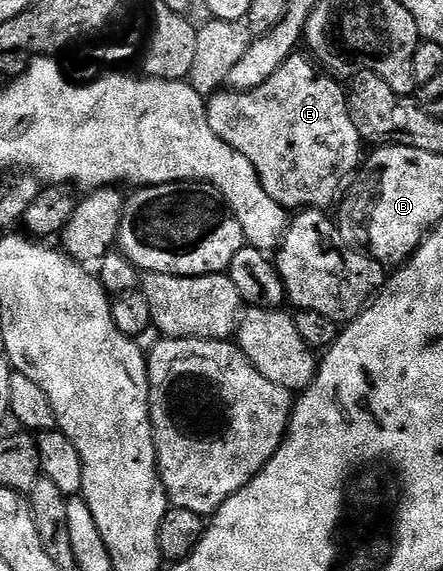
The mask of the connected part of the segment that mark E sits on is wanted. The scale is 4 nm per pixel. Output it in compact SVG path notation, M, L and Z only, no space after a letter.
M301 56L288 57L283 67L265 80L263 87L248 89L246 93L222 91L214 93L207 101L211 131L251 161L267 195L287 211L330 208L363 159L363 142L351 119L346 90L342 86L340 89L331 78L324 77L329 76L324 72L317 73L318 66L308 56Z

